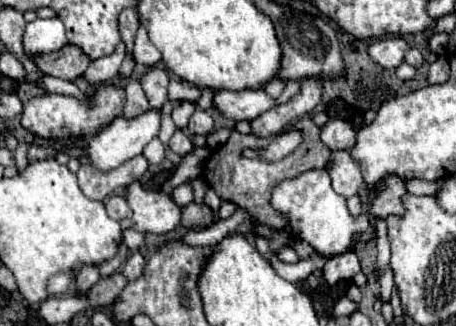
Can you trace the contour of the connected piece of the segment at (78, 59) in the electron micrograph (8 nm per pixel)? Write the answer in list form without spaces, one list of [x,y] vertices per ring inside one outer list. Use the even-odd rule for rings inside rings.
[[[67,44],[61,50],[49,54],[27,54],[27,58],[35,62],[41,74],[63,78],[63,80],[73,80],[85,74],[85,70],[91,64],[91,58],[73,44]]]

